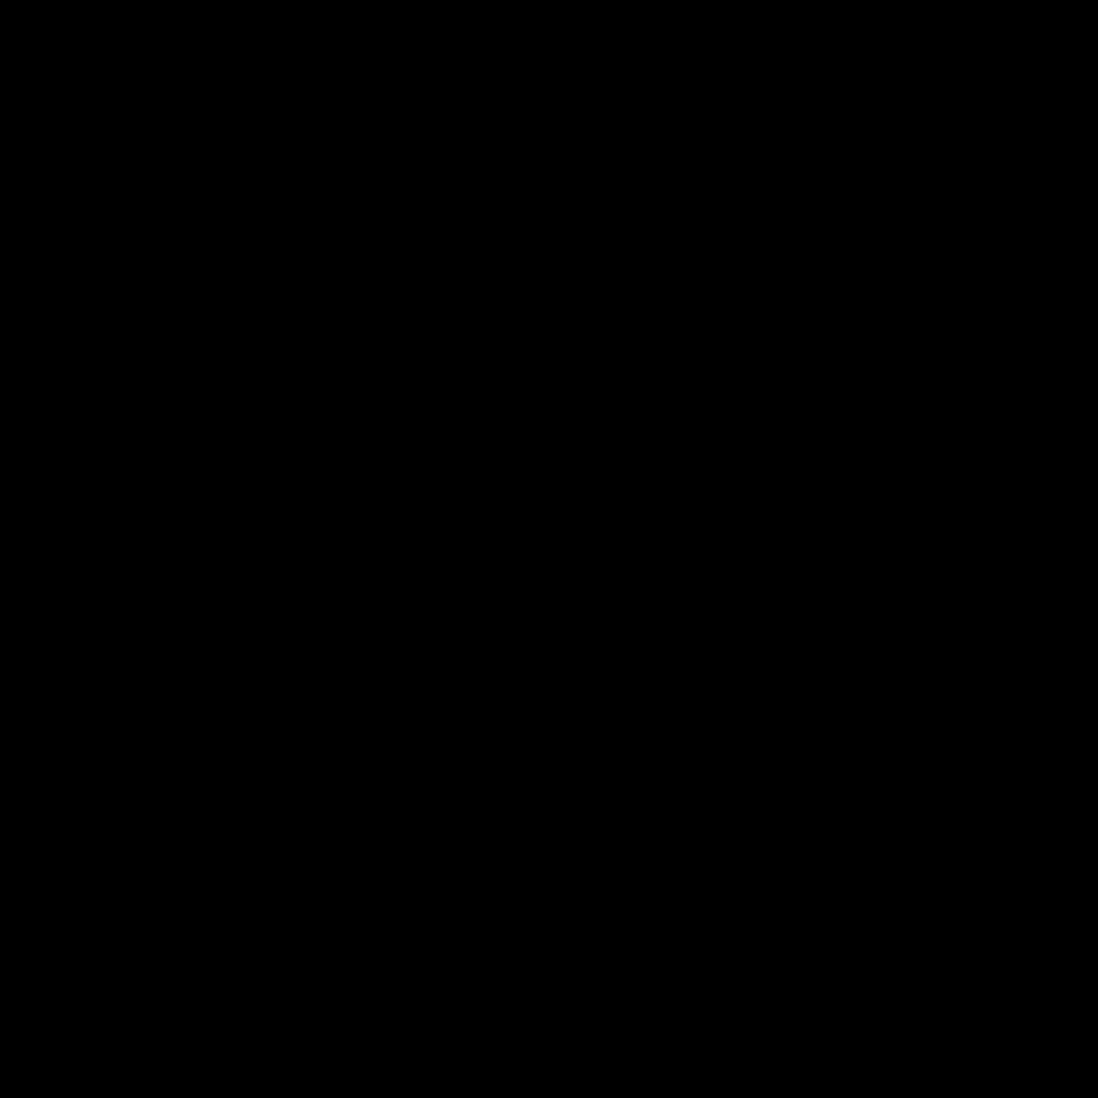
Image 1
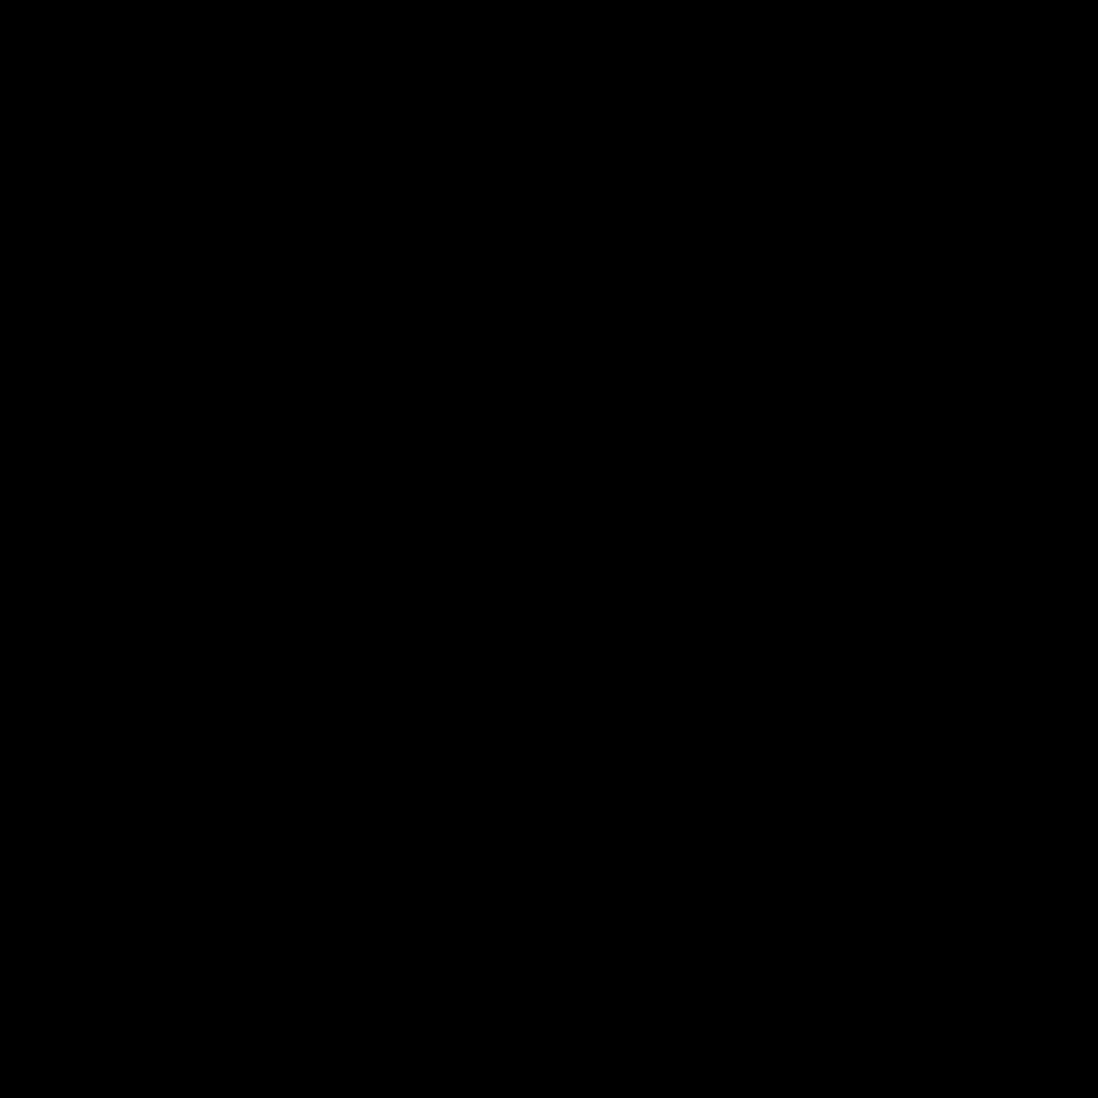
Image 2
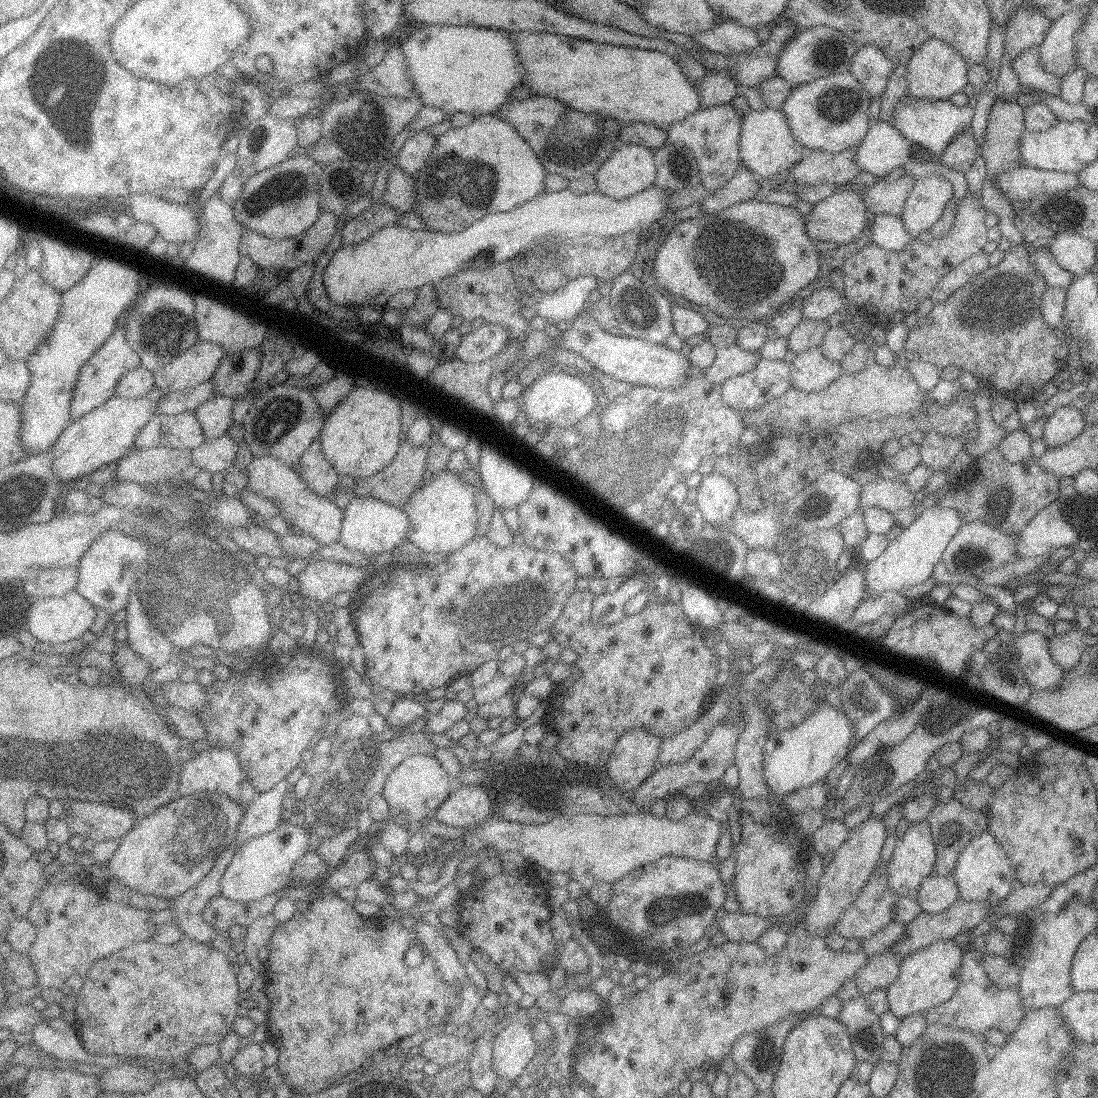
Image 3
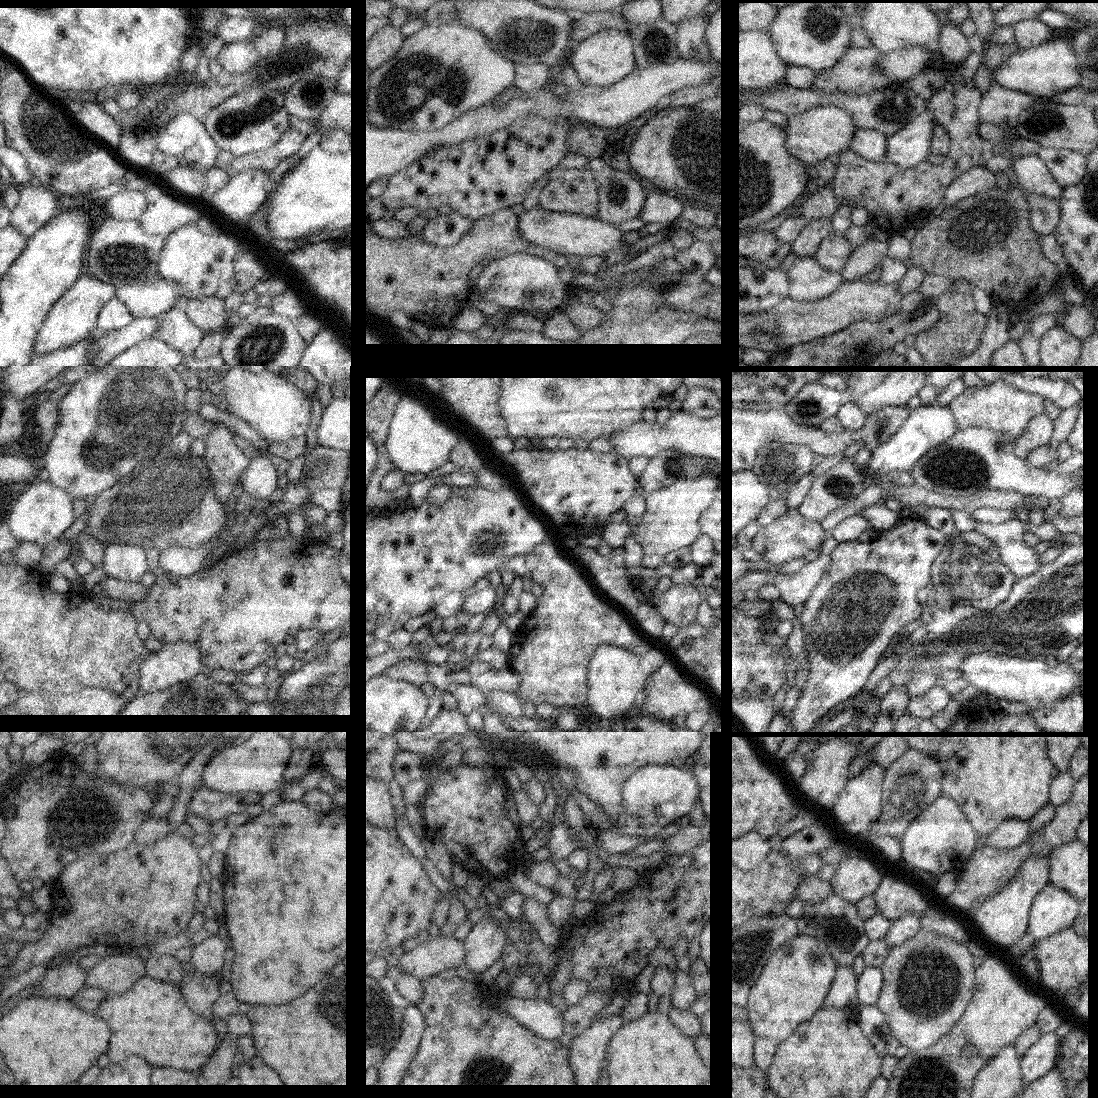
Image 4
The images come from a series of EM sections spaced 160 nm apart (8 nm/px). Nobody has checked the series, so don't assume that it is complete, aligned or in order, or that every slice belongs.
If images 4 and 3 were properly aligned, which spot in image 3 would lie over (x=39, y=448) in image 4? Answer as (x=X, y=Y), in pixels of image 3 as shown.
(x=65, y=555)

